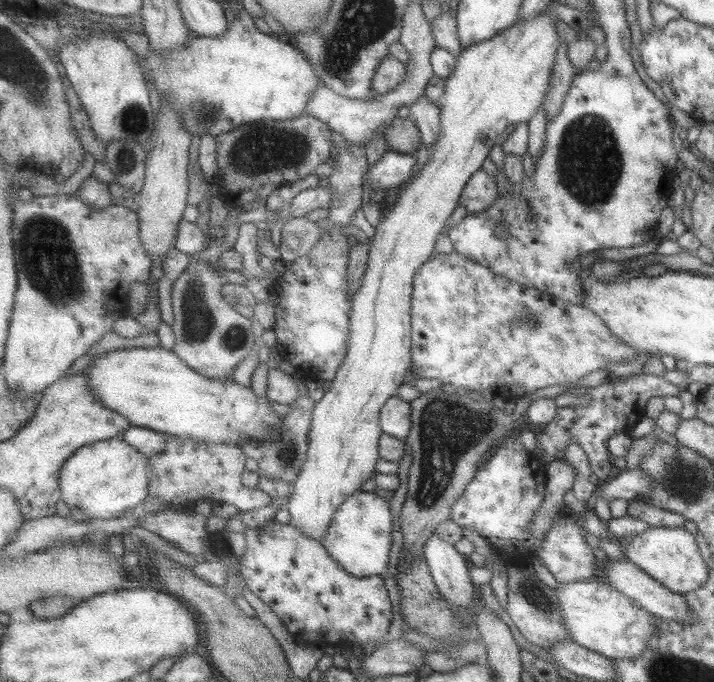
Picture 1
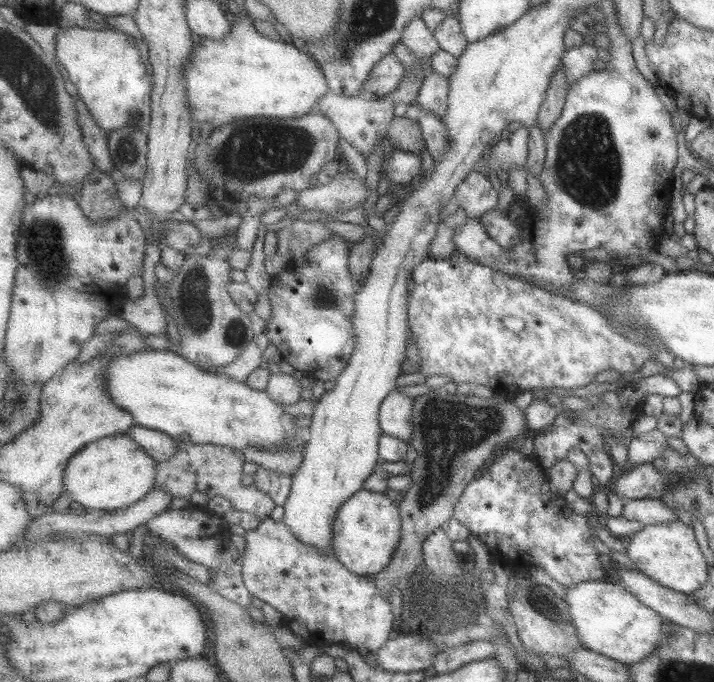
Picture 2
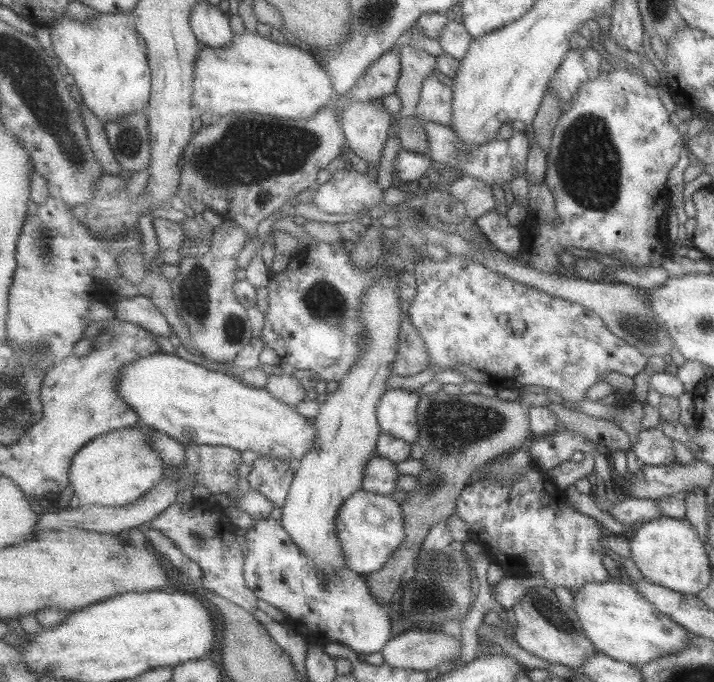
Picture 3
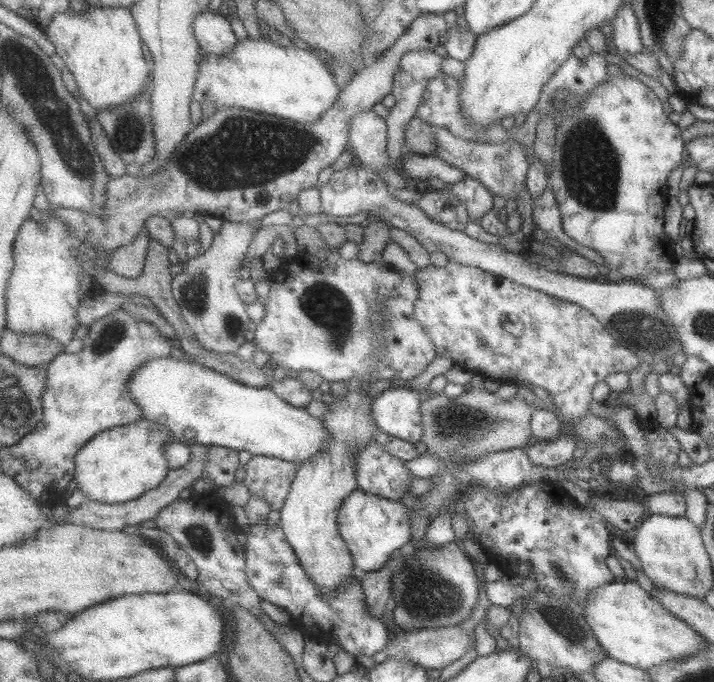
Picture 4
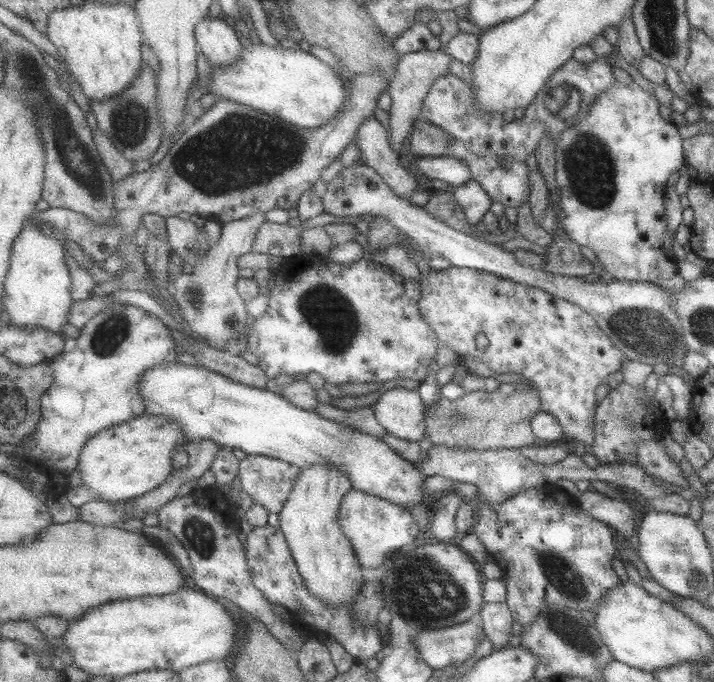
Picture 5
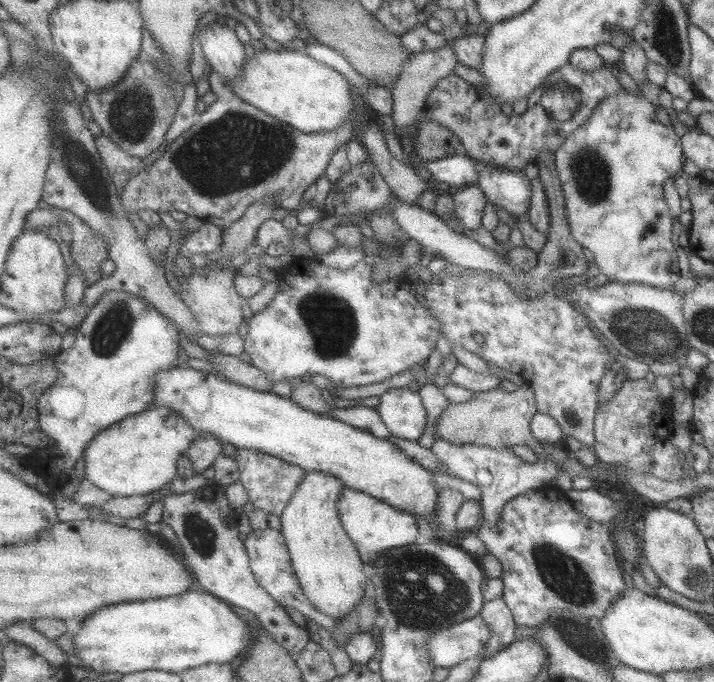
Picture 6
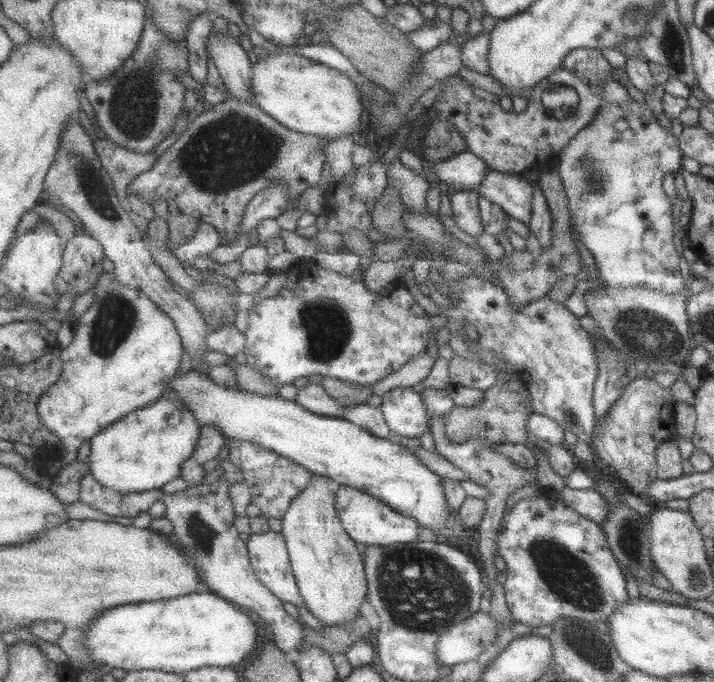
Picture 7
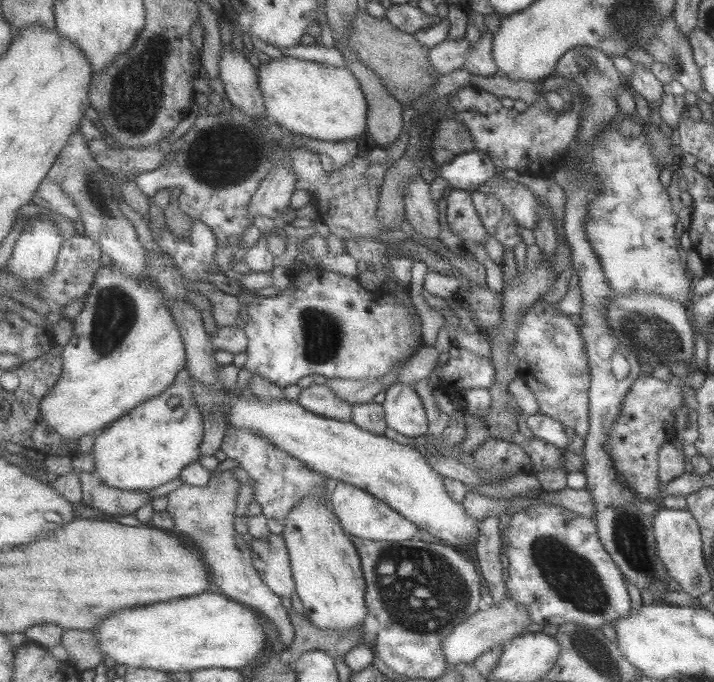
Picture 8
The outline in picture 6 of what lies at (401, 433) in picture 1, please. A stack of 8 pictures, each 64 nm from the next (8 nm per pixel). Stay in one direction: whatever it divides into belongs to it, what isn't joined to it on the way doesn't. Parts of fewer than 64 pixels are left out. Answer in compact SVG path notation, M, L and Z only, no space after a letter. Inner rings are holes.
M409 387L388 390L379 397L376 409L391 430L392 437L417 441L427 428L427 410L422 395Z

